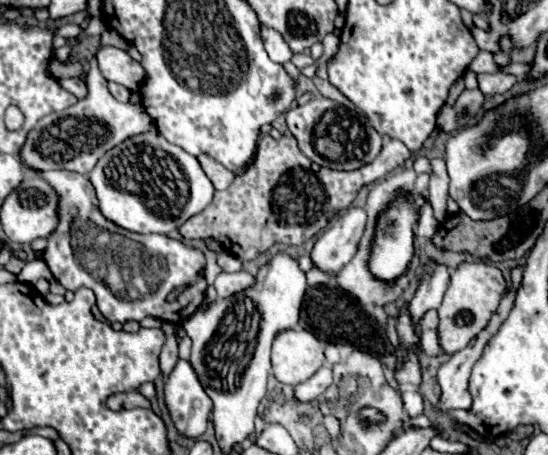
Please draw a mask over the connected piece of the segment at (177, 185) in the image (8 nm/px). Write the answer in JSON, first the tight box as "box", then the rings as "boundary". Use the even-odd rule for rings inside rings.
{"box":[88,130,214,234],"boundary":[[[156,130],[128,138],[120,146],[108,150],[96,162],[88,178],[96,188],[96,196],[104,216],[114,224],[132,232],[170,234],[172,230],[180,228],[182,222],[186,222],[190,216],[202,212],[212,202],[214,196],[214,186],[204,174],[196,156],[168,142]]]}

